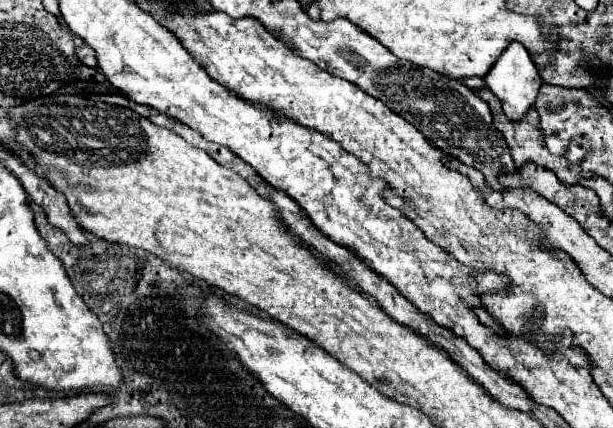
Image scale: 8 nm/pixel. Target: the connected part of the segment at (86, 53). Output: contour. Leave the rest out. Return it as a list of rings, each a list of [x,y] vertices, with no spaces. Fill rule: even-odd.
[[[83,44],[83,46],[79,46],[75,52],[77,52],[77,58],[79,58],[83,64],[87,64],[87,66],[91,66],[91,68],[97,68],[97,54],[95,54],[95,50],[91,50],[91,46]]]

